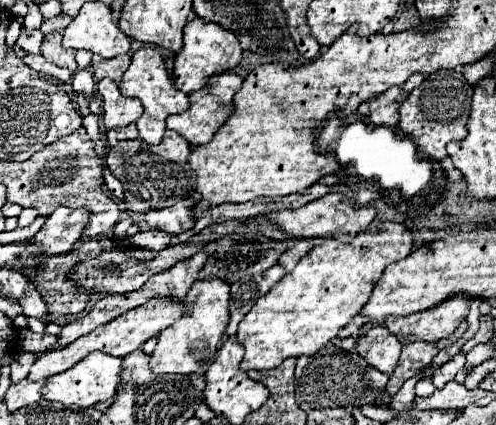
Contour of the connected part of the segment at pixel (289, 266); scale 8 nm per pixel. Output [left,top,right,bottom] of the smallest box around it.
[279,238,313,272]

